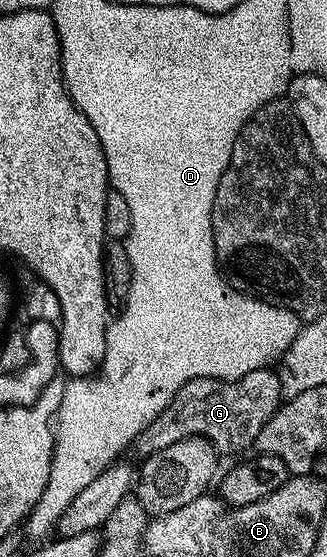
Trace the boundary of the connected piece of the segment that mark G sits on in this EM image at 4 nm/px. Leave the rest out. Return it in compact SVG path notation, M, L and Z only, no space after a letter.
M273 368L247 372L247 376L234 382L218 378L196 378L179 388L171 404L135 440L135 449L141 456L158 453L179 440L203 438L214 451L221 454L237 454L252 447L267 420L283 401L281 379Z

